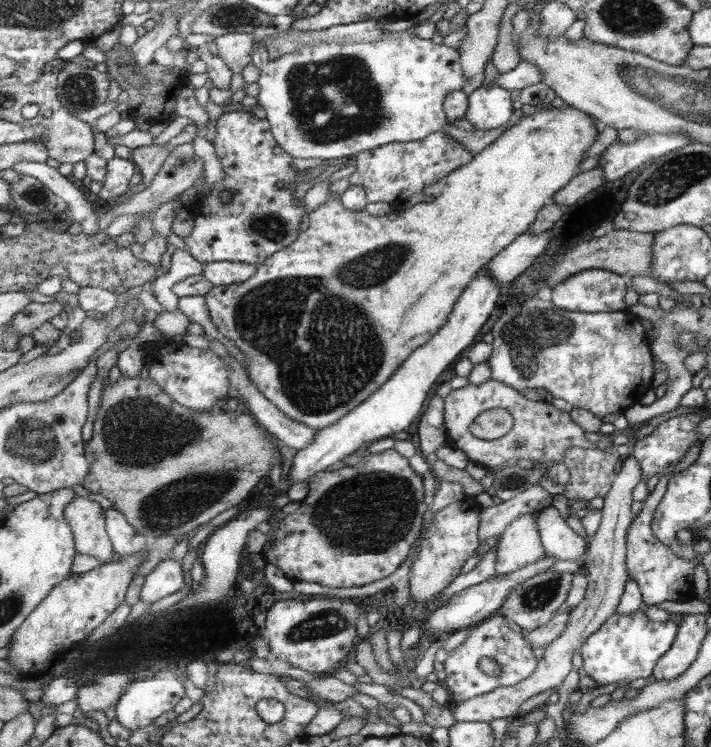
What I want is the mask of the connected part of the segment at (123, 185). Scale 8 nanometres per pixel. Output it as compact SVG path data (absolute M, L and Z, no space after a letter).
M113 157L107 160L106 178L101 182L99 198L111 201L120 197L120 194L124 194L128 190L130 178L138 172L136 165L130 158Z

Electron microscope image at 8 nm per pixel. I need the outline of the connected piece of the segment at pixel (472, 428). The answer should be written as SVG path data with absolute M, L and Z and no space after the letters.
M493 408L476 416L469 426L469 432L479 440L498 440L510 432L513 424L510 412L503 408Z

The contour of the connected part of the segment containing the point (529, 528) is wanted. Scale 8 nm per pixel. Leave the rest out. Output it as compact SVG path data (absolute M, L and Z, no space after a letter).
M537 513L523 515L499 536L495 570L498 575L508 575L536 564L548 554L542 544Z

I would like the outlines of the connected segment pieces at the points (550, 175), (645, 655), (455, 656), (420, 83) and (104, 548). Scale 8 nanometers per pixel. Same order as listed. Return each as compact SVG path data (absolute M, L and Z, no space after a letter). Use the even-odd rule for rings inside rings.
M564 103L560 108L540 110L532 116L522 116L518 124L504 130L502 135L482 152L474 155L474 158L471 158L464 167L450 172L437 183L429 184L424 188L423 193L434 196L432 202L420 202L402 211L393 210L382 217L374 216L373 213L365 210L351 211L341 203L339 195L330 195L323 204L320 204L320 207L308 213L307 230L302 232L289 248L284 248L269 256L246 282L214 286L208 294L203 296L210 318L222 338L230 338L236 344L236 348L244 352L246 362L248 362L249 377L272 404L291 419L306 424L315 432L328 428L338 422L338 419L342 419L342 416L349 414L358 404L365 402L382 384L389 382L402 363L417 348L425 346L441 330L442 326L445 326L456 306L456 300L461 298L462 292L473 282L476 272L482 270L486 260L494 258L494 255L504 250L518 236L527 233L536 222L541 208L552 203L552 196L558 190L562 190L579 173L578 166L584 162L586 150L596 142L599 130L600 128L594 126L592 115Z
M641 610L628 615L614 613L579 648L584 670L594 682L602 686L620 684L622 687L634 682L636 678L648 678L658 658L674 644L678 628L678 619L675 617L664 622L654 622Z
M500 613L492 614L484 622L469 628L468 631L466 640L449 652L448 658L443 662L446 678L441 684L448 689L451 703L485 695L497 690L498 687L514 686L537 670L540 661L534 656L532 646L526 642L524 631L514 627ZM485 656L496 660L501 669L500 675L491 676L480 669L480 659Z
M288 14L278 15L266 25L256 27L251 58L260 69L257 104L266 111L266 120L277 143L293 158L349 158L383 144L412 143L425 139L434 132L442 131L442 127L448 124L443 109L444 96L448 92L461 90L469 82L461 66L458 48L423 40L406 31L383 34L383 38L376 42L318 42L270 59L263 39L289 30L293 22L294 19Z
M77 497L73 502L67 504L65 509L65 520L72 526L76 537L77 553L93 556L101 563L110 562L113 553L113 542L109 538L108 530L105 528L105 510L89 498Z

